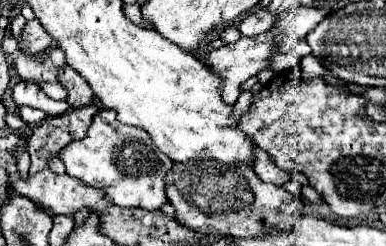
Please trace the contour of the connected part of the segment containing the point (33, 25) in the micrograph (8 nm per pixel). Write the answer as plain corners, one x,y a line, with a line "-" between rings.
38,18
26,22
24,32
22,32
22,48
26,52
42,52
48,46
52,46
54,38
48,36
48,32
44,30
44,26
40,24

